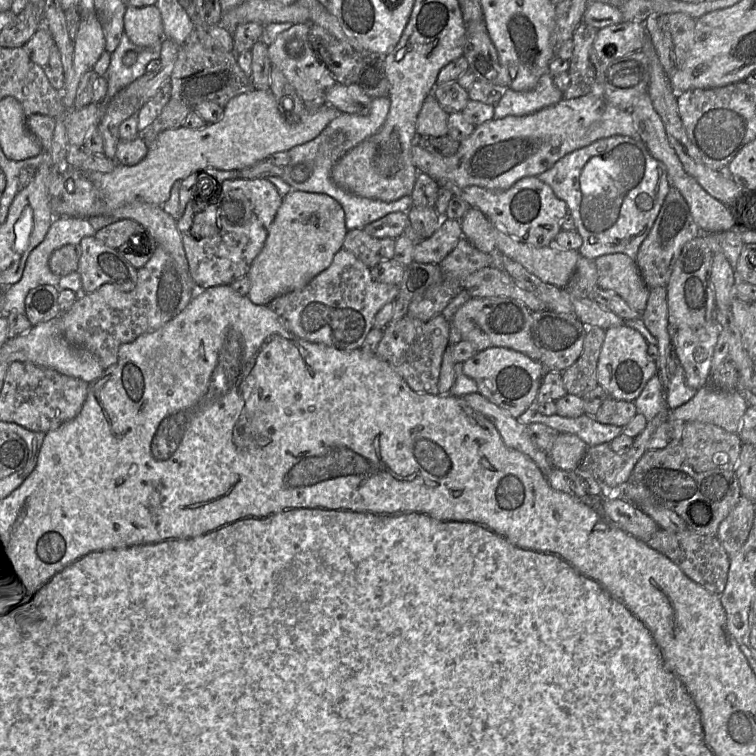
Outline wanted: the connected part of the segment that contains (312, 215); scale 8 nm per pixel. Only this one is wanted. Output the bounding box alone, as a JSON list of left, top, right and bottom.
[247,190,347,306]

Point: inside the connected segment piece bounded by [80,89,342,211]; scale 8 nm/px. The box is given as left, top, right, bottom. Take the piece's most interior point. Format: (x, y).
(252, 128)

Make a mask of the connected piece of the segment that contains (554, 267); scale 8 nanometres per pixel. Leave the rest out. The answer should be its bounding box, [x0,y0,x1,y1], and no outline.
[494,226,580,288]

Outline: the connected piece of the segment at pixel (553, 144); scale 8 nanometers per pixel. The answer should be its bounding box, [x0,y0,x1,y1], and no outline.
[411,94,639,191]

